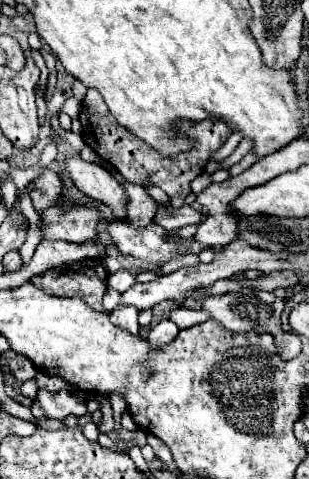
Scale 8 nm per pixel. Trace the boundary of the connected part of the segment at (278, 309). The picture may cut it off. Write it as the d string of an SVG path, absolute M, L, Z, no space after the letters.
M241 290L235 294L225 294L225 296L209 296L203 304L203 310L207 310L213 320L223 322L227 330L233 332L269 332L273 336L277 336L281 330L281 312L283 312L285 302L281 298L277 298L275 294L267 294L267 292L259 292L259 290Z

